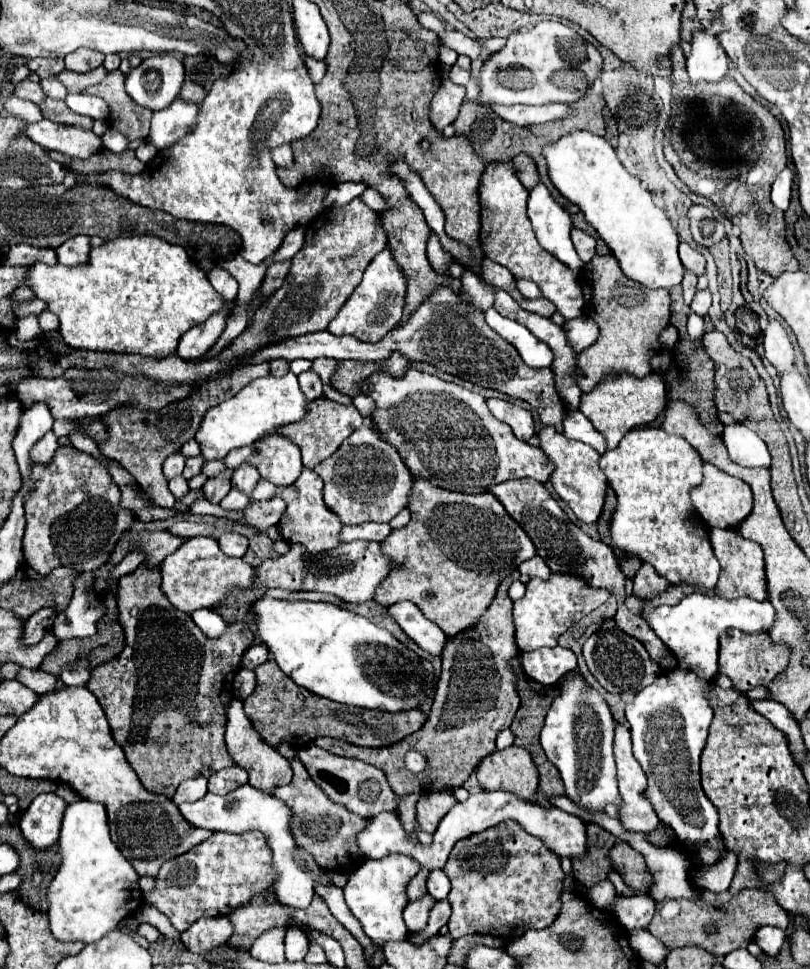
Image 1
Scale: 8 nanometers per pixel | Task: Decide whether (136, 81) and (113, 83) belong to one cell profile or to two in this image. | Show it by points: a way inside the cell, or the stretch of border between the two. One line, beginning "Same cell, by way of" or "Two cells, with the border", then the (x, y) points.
Two cells, with the border (126, 76), (124, 85), (127, 94), (130, 94), (136, 105), (149, 109), (154, 113)

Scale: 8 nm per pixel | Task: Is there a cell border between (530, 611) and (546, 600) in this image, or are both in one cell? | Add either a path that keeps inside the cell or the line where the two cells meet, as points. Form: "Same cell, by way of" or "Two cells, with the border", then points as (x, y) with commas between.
Same cell, by way of (530, 608)

